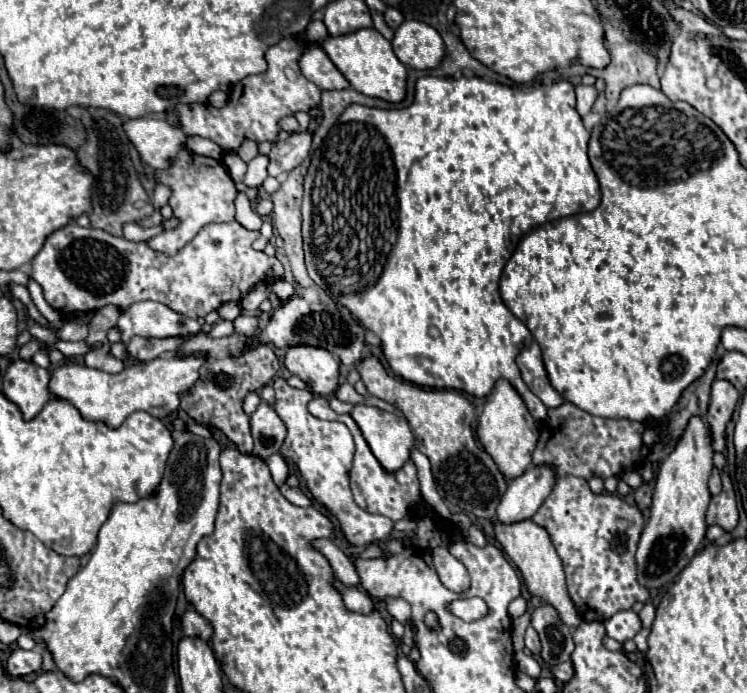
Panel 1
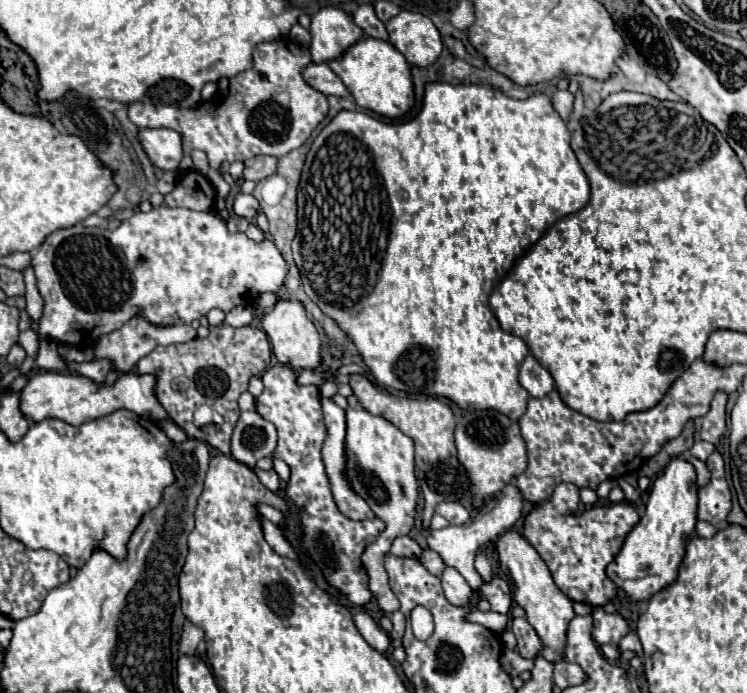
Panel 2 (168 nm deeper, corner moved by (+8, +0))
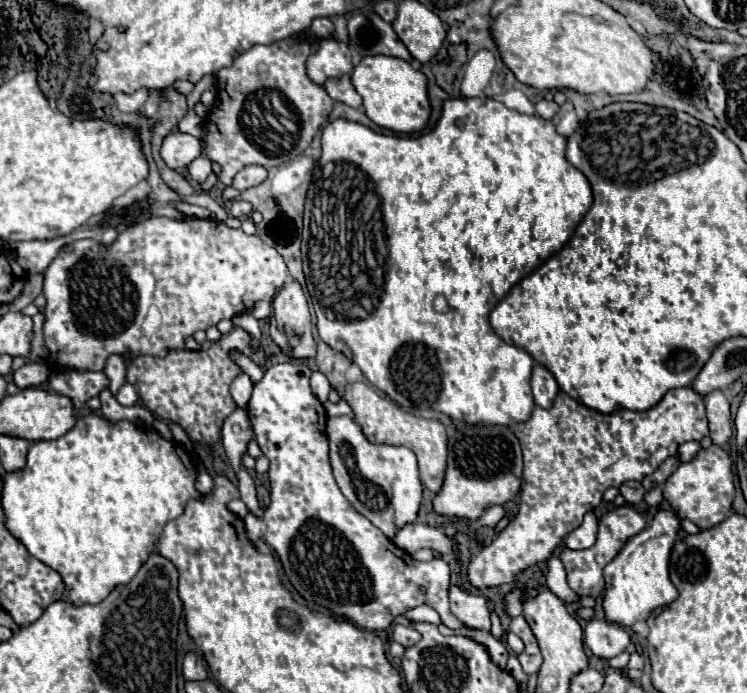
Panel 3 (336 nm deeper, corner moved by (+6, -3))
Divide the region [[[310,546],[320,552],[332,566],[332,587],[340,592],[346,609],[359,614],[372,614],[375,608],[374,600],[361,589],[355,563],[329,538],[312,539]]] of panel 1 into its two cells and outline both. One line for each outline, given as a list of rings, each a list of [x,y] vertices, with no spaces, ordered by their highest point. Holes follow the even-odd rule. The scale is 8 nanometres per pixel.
[[[312,539],[310,546],[328,560],[330,566],[332,566],[333,573],[345,586],[360,586],[360,577],[358,577],[355,569],[355,563],[331,539]]]
[[[333,575],[332,587],[340,592],[344,606],[350,612],[369,615],[374,611],[374,600],[360,586],[345,586],[339,578]]]

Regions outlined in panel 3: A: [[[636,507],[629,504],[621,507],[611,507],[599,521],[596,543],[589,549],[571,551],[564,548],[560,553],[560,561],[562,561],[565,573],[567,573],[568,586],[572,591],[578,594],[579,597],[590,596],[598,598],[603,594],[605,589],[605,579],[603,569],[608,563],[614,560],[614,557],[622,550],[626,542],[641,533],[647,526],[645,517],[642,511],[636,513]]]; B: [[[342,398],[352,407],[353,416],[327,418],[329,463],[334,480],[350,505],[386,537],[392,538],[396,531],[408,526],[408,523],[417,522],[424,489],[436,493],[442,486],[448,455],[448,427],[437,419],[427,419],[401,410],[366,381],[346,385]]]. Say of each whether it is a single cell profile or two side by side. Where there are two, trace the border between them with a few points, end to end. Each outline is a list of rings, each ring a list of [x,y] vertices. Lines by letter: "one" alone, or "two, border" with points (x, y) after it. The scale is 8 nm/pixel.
A: one
B: two, border (353, 416), (361, 432), (372, 443), (403, 445), (413, 452), (418, 477), (424, 488)

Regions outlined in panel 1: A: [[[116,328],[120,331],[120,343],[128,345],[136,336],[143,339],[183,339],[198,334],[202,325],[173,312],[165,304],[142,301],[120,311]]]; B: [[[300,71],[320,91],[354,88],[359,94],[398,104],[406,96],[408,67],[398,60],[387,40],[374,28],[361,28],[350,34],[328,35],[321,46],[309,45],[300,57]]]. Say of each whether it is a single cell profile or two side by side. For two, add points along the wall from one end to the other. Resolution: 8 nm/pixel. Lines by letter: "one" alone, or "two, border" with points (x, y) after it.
A: one
B: two, border (321, 46), (333, 65), (351, 86)

